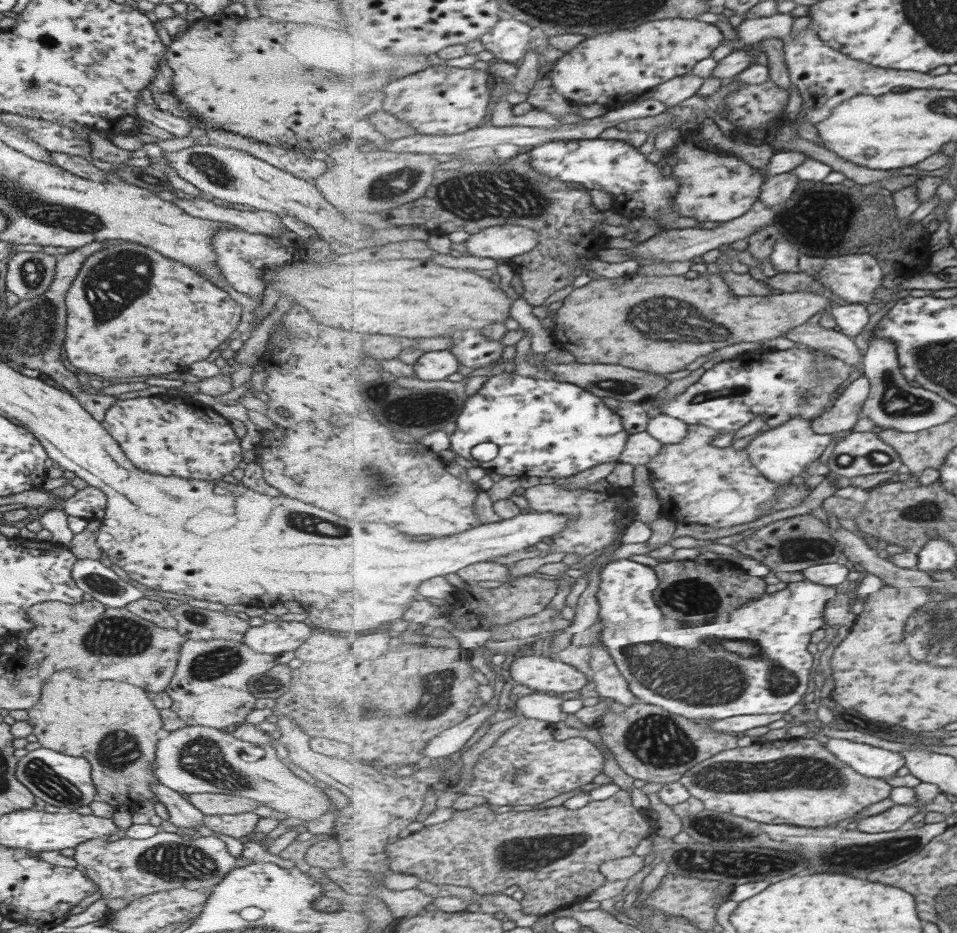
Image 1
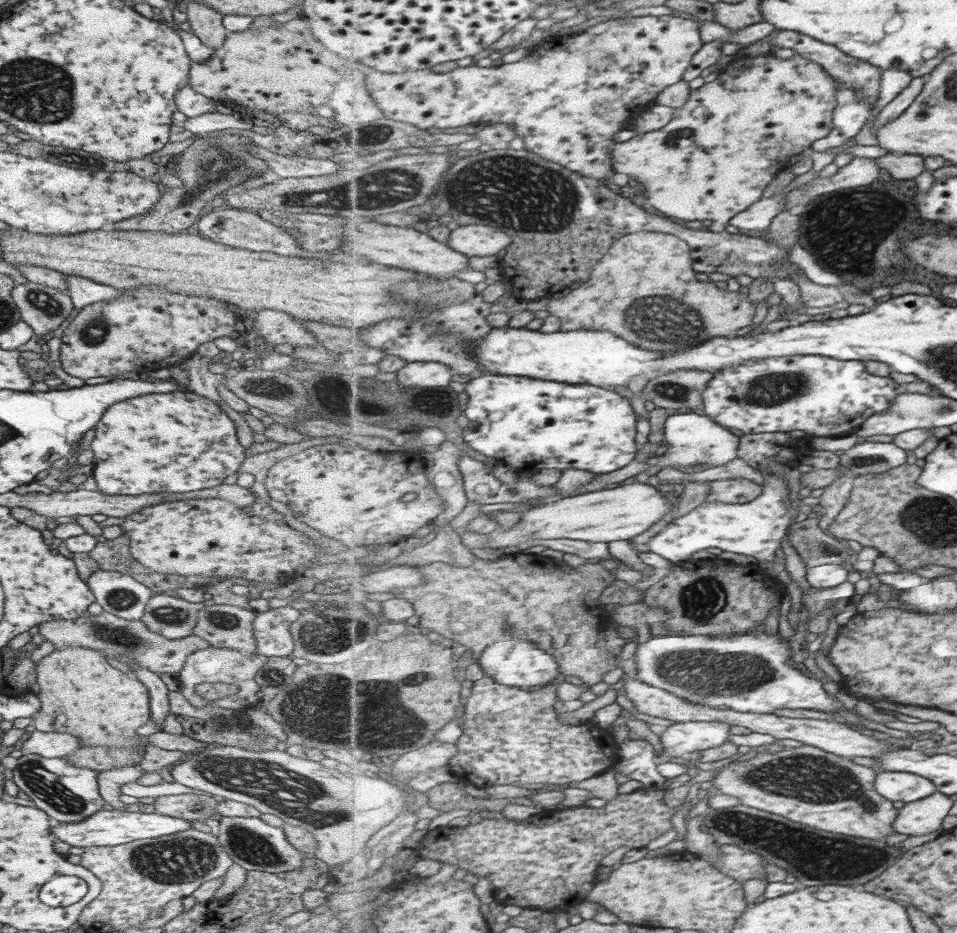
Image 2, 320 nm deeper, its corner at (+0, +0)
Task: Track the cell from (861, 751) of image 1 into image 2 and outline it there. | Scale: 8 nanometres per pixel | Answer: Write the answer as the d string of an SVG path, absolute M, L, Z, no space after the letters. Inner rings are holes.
M881 771L877 774L877 792L893 802L911 803L938 792L929 778L905 772Z

